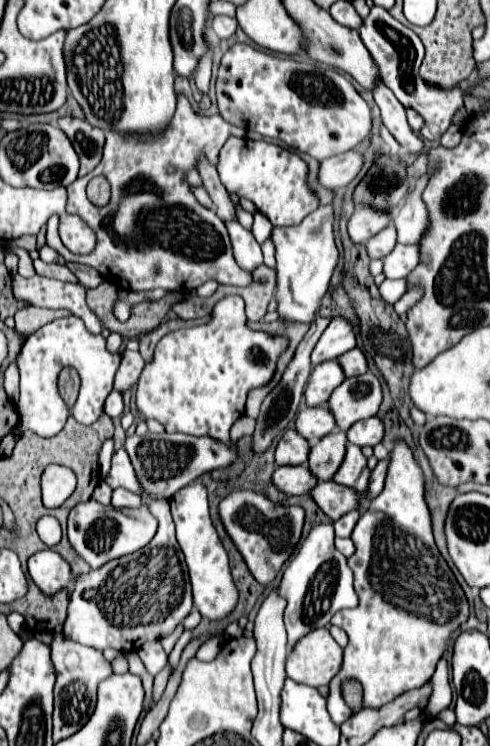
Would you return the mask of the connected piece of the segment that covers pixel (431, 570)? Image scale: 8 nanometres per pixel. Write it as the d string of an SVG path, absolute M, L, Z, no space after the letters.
M402 439L394 443L394 449L390 453L384 491L368 503L368 509L362 513L352 531L352 541L356 545L356 553L348 559L348 565L354 571L354 589L360 597L360 605L354 609L342 609L332 617L332 625L344 629L348 635L342 669L328 685L330 695L326 701L328 713L334 723L344 723L352 715L340 695L340 683L348 677L354 677L362 683L366 709L378 709L398 695L428 683L438 659L446 649L448 637L468 619L470 613L464 591L460 589L450 567L436 549L430 527L430 511L424 501L424 477L412 457L410 447Z

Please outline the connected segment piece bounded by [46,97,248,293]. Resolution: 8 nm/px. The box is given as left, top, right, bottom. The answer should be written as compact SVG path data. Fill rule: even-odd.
M186 97L178 99L176 113L162 137L124 137L122 133L108 131L100 165L68 185L66 213L78 215L84 223L90 223L96 233L94 251L88 255L70 253L58 235L58 215L48 221L46 245L58 251L66 261L94 267L106 281L128 291L160 287L190 293L210 279L220 285L244 285L248 273L234 261L224 221L194 199L184 177L186 169L196 165L200 153L206 153L210 163L216 165L222 145L232 135L246 135L246 131L226 123L220 115L202 117L194 113ZM170 165L174 167L172 173L168 173ZM96 175L104 175L112 185L110 203L104 207L96 207L86 197L86 185Z

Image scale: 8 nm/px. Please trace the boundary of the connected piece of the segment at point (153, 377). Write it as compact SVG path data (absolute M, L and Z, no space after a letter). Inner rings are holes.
M232 295L224 297L222 301L218 301L218 303L214 305L208 323L198 325L198 327L190 327L190 329L172 331L172 333L164 335L164 337L158 341L158 345L156 345L156 349L154 349L154 355L152 355L152 361L144 365L142 375L140 375L140 379L138 379L138 385L136 385L136 405L138 405L138 409L144 413L144 417L156 419L158 423L162 423L168 433L186 433L186 435L194 435L194 437L212 437L212 439L216 439L216 441L222 441L224 445L232 445L228 431L230 431L232 423L244 413L246 393L248 393L250 389L254 389L254 387L266 385L266 383L272 379L272 373L274 373L274 369L276 369L276 359L278 359L278 355L280 355L280 353L286 349L286 345L288 345L288 341L286 341L284 337L270 337L268 333L252 331L252 329L246 325L246 316L242 315L242 312L245 312L245 303L240 296Z

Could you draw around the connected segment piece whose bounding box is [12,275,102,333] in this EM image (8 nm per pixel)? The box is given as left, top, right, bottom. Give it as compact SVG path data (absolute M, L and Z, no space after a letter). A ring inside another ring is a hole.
M14 275L12 289L18 301L26 301L34 307L44 309L70 309L72 315L84 321L90 333L102 331L100 319L86 305L86 289L78 283L62 283L40 275L34 275L30 279Z

